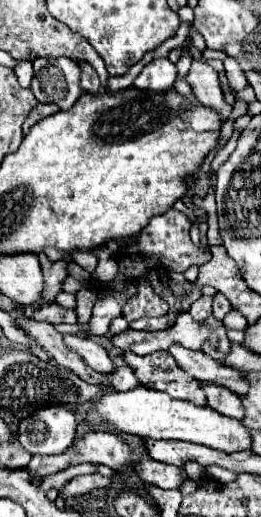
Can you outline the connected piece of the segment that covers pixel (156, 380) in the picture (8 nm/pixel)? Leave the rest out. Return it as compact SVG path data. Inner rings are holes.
M131 351L123 353L129 367L135 371L137 379L157 391L169 393L173 399L183 399L193 405L207 405L207 399L199 387L199 381L191 375L185 375L181 367L177 367L175 359L165 351L155 351L151 355L135 355Z

